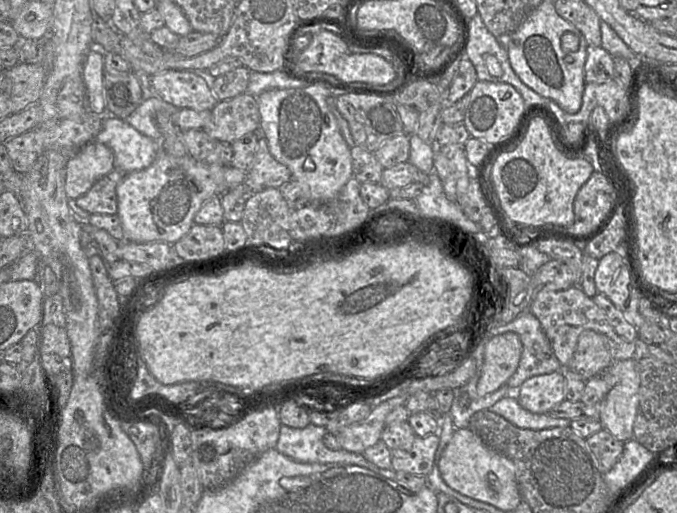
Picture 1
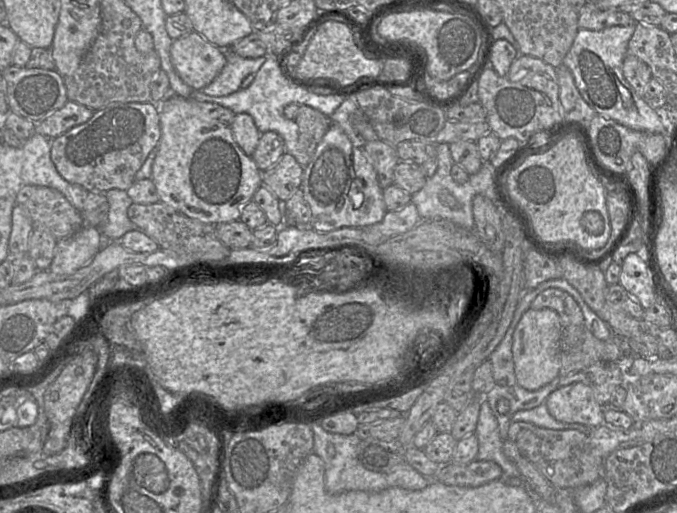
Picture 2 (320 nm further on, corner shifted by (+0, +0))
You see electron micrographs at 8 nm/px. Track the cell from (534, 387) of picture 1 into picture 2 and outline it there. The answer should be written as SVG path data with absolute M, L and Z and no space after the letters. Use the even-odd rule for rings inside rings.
M572 383L553 391L545 405L550 415L562 423L578 423L596 428L604 423L604 408L597 402L590 385Z

